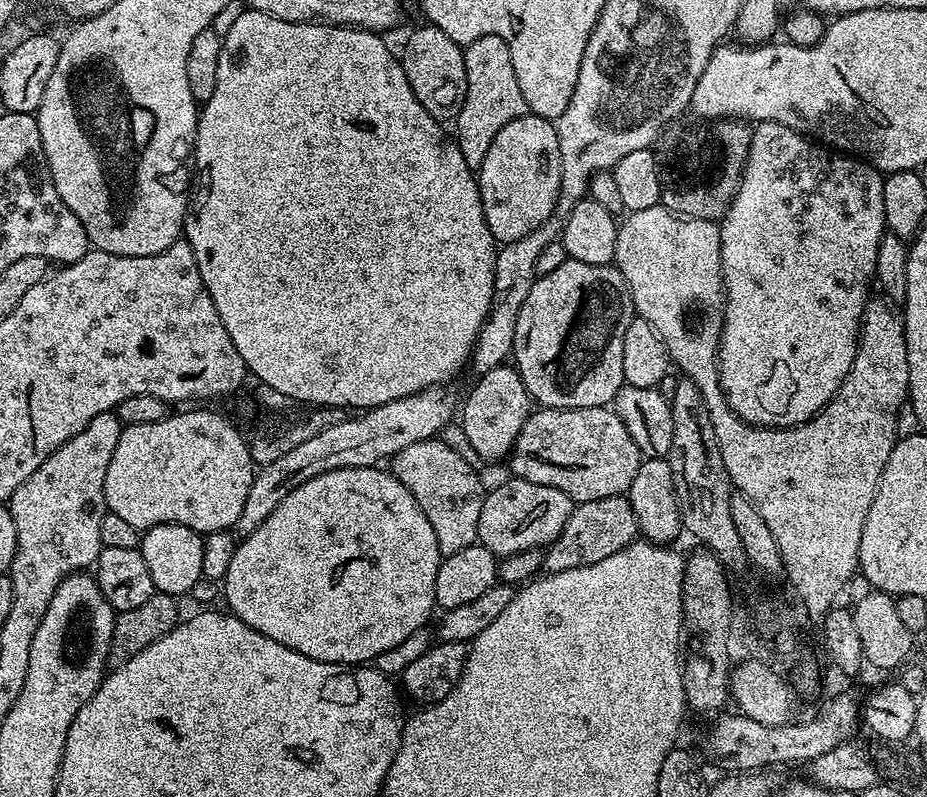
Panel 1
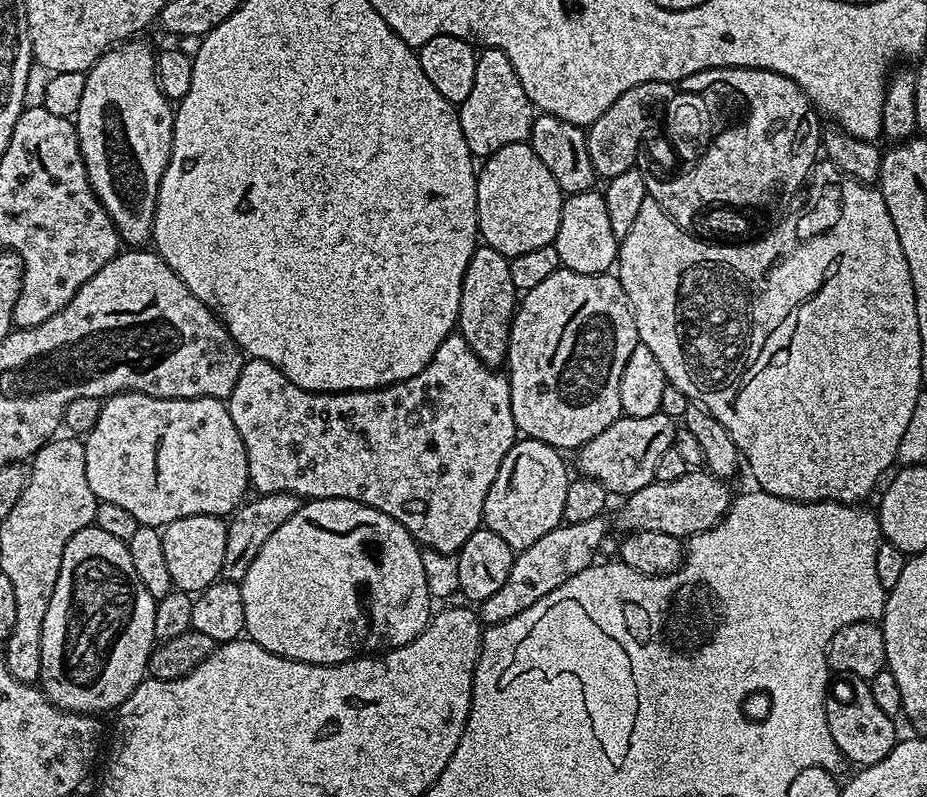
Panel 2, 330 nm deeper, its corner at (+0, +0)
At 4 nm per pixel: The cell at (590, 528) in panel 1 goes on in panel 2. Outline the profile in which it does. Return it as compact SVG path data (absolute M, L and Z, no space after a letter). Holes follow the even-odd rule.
M689 470L674 482L656 480L642 490L632 493L620 508L620 524L625 533L642 530L659 530L662 534L674 534L681 538L697 536L715 526L728 513L728 505L734 492L720 477L707 470Z

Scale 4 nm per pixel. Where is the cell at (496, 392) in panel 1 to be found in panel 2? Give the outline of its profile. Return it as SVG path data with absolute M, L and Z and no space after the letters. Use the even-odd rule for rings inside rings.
M478 246L470 258L470 266L466 266L466 274L462 278L462 302L460 303L460 319L458 335L478 354L478 358L489 368L499 369L508 358L508 343L512 318L518 307L518 293L514 281L510 278L509 257L498 254L498 250L487 246Z

